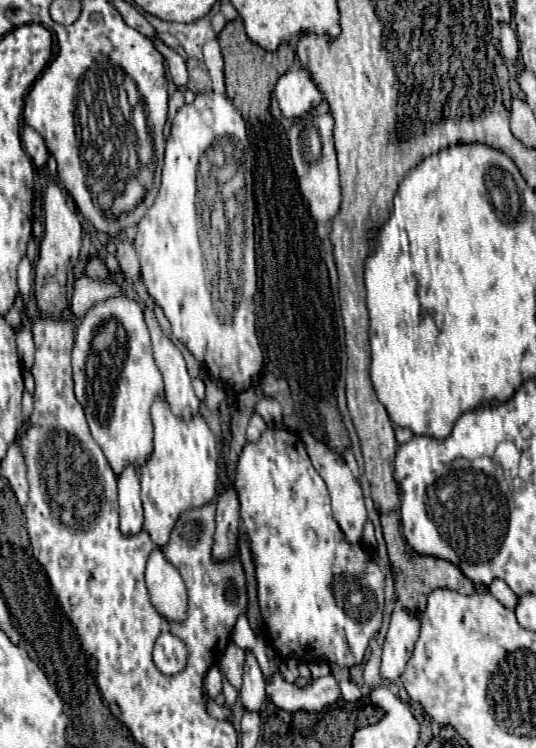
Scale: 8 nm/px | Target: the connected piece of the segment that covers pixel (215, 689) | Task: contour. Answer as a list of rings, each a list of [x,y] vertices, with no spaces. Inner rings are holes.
[[[212,667],[212,669],[206,673],[204,687],[206,687],[206,693],[208,693],[212,699],[222,691],[222,675],[220,675],[218,667]]]

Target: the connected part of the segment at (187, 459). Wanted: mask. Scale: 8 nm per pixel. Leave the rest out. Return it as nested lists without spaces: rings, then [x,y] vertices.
[[[156,397],[156,401],[152,403],[152,423],[154,423],[154,451],[140,469],[141,499],[144,505],[144,529],[156,541],[156,545],[162,547],[168,541],[170,529],[180,511],[204,505],[215,499],[218,484],[218,445],[214,433],[210,431],[208,423],[200,413],[196,413],[192,419],[176,417],[170,411],[170,405],[164,397]]]

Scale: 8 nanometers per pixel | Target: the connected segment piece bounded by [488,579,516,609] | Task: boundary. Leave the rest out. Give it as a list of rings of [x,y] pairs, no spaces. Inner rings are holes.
[[[502,579],[492,581],[492,585],[490,585],[488,589],[490,589],[490,593],[492,593],[504,607],[508,607],[508,609],[514,609],[514,607],[516,607],[516,595],[512,593],[512,589],[510,589]]]

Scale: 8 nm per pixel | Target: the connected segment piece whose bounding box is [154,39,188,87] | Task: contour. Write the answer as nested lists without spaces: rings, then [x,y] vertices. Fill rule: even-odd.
[[[160,39],[154,41],[158,51],[168,59],[168,71],[170,71],[170,77],[174,81],[176,87],[184,87],[188,83],[188,73],[186,73],[186,65],[184,65],[184,59],[170,47],[166,47]]]

